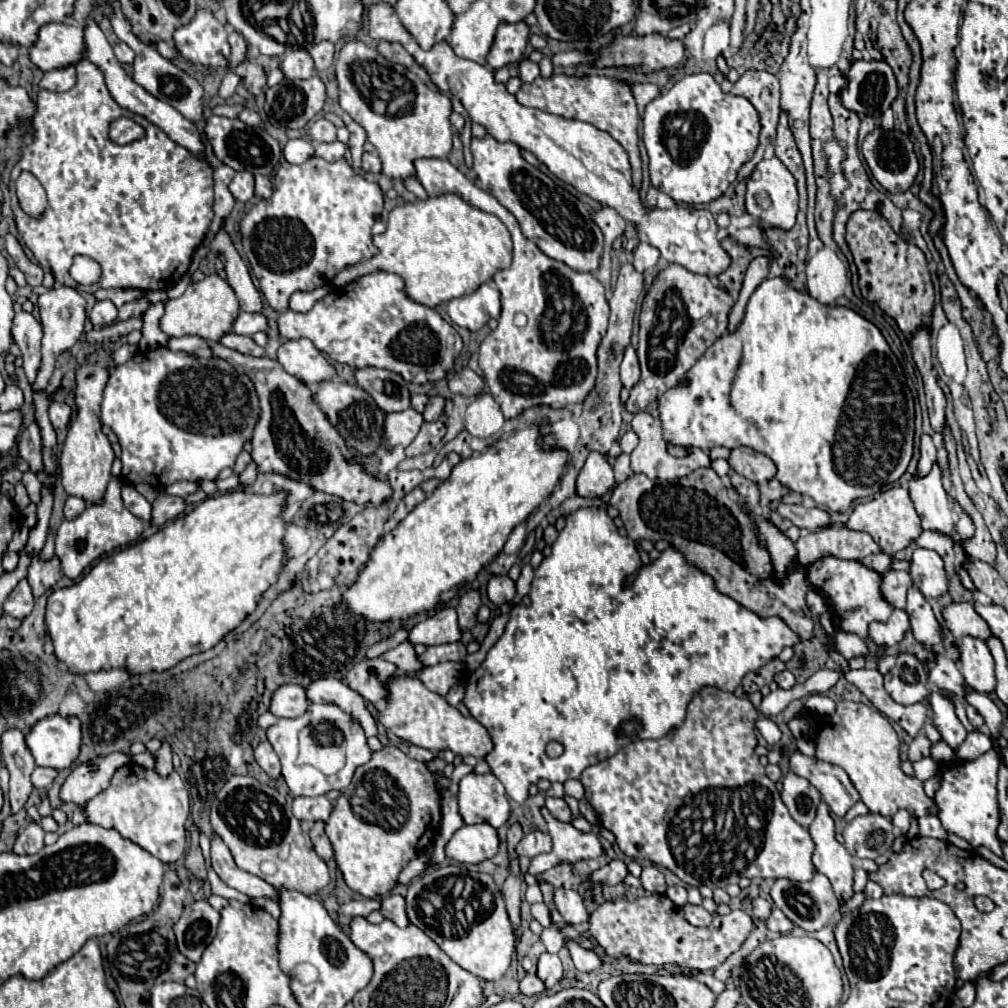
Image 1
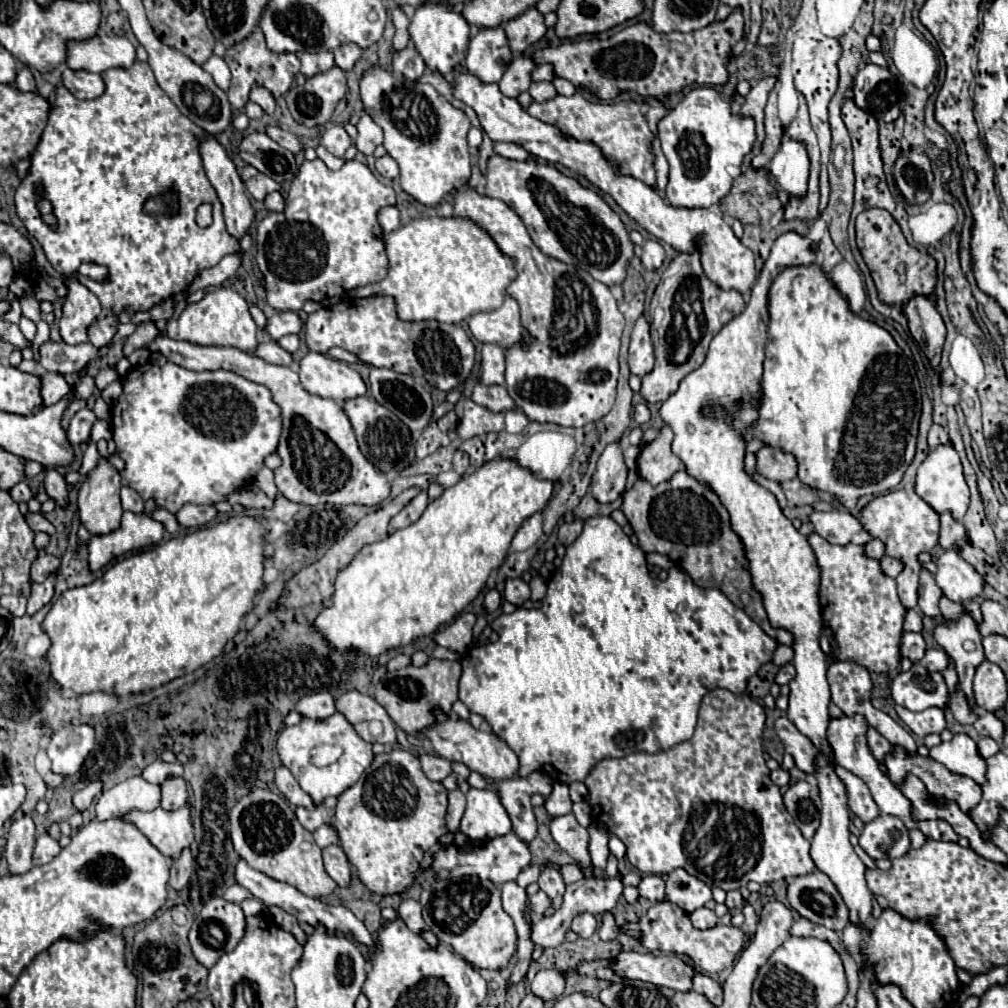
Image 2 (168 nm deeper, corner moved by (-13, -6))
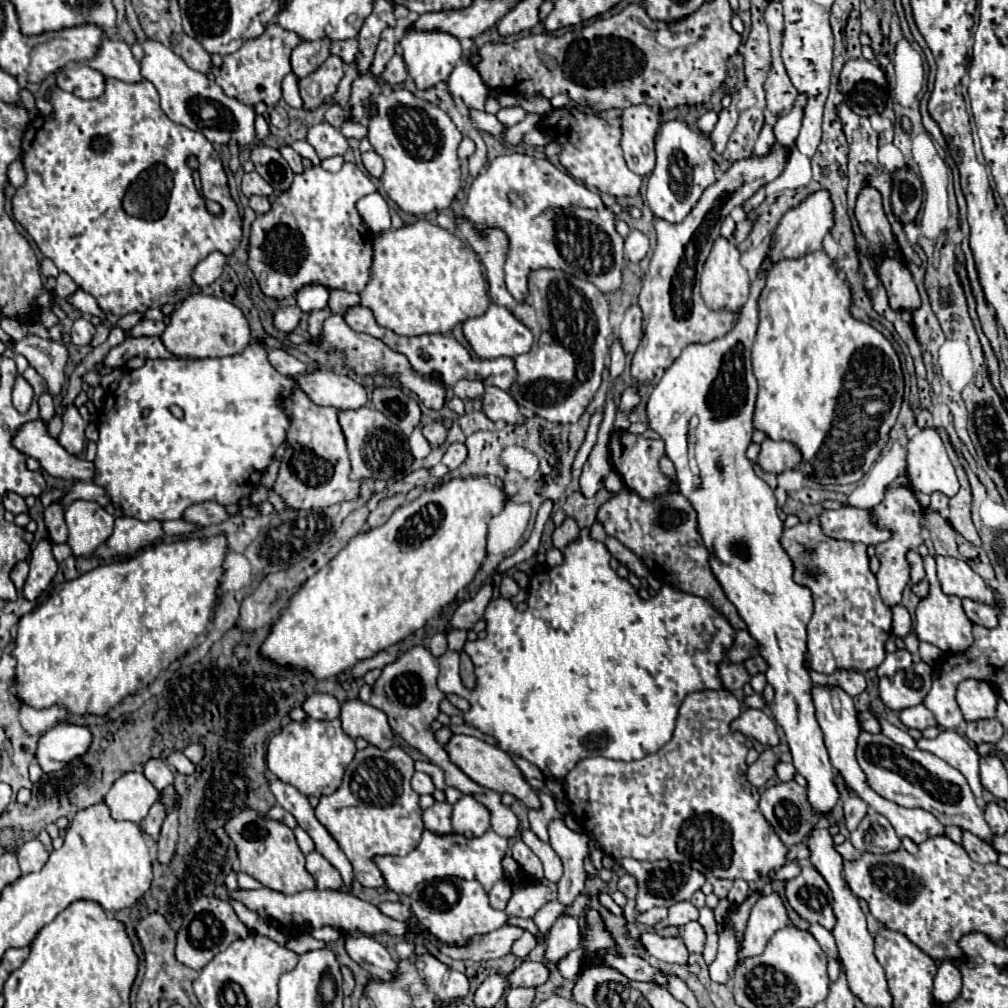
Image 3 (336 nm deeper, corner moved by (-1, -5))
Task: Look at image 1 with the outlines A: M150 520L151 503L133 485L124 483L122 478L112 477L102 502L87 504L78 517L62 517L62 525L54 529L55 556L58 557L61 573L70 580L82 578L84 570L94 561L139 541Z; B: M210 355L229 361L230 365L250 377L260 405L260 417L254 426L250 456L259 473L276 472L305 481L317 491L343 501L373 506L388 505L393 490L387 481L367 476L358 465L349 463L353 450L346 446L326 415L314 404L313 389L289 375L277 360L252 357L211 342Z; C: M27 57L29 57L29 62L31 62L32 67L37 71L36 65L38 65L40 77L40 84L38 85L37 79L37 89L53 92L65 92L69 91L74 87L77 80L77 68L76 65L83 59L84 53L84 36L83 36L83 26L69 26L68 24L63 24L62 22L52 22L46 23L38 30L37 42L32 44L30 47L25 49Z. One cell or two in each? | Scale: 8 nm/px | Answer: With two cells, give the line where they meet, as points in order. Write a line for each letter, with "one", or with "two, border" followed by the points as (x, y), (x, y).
A: two, border (124, 483), (120, 489), (123, 504), (144, 526)
B: one
C: two, border (75, 66), (68, 64), (61, 68), (54, 68), (40, 73)

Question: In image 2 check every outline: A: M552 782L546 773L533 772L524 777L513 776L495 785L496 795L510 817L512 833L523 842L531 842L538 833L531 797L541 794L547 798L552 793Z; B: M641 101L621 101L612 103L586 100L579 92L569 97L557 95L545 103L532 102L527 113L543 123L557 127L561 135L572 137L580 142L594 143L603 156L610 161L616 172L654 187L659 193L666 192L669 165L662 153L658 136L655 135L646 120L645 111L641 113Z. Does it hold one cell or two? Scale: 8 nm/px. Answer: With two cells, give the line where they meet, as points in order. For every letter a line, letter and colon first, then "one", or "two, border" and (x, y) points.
A: one
B: two, border (655, 135), (648, 145), (653, 159), (656, 187)

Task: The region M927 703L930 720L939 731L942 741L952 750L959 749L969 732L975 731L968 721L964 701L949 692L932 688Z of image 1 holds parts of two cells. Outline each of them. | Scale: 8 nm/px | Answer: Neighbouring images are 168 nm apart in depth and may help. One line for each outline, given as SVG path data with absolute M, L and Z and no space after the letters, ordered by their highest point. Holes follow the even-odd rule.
M932 688L927 699L930 708L930 720L941 735L942 741L952 750L962 746L969 732L956 715L955 705L945 691Z
M945 692L945 694L948 698L950 698L951 701L953 701L955 705L956 715L958 719L960 719L960 722L962 723L962 725L964 725L966 730L968 732L975 731L973 725L971 725L970 721L968 721L968 716L966 714L964 701L962 701L962 699L957 699L955 696L953 696L953 694L949 692Z

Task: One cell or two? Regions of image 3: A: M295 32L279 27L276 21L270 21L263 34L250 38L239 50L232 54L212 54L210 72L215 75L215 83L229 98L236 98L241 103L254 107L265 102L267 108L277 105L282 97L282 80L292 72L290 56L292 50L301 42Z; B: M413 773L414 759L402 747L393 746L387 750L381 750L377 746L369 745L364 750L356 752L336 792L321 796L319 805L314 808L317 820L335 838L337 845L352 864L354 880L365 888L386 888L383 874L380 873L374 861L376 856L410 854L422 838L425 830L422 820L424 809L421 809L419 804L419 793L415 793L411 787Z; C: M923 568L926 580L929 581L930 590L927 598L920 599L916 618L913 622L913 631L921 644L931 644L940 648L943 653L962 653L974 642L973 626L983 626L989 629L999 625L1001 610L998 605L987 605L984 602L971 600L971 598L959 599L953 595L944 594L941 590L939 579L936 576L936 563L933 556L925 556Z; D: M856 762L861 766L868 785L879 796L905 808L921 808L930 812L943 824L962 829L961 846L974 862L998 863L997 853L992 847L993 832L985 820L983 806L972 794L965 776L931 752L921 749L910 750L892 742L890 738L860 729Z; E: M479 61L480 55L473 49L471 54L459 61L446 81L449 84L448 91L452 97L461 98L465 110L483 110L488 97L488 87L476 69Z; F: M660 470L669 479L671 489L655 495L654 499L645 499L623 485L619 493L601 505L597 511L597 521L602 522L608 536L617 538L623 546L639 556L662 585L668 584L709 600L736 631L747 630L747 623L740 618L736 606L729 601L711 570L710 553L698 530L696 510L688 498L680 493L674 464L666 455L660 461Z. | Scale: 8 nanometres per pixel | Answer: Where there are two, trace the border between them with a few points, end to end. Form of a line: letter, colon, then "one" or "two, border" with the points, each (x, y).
A: one
B: one
C: two, border (962, 599), (962, 609), (973, 625)
D: two, border (962, 830), (968, 829), (991, 845)
E: one
F: one

